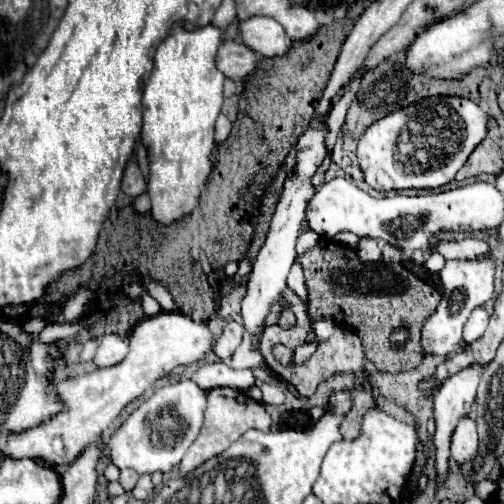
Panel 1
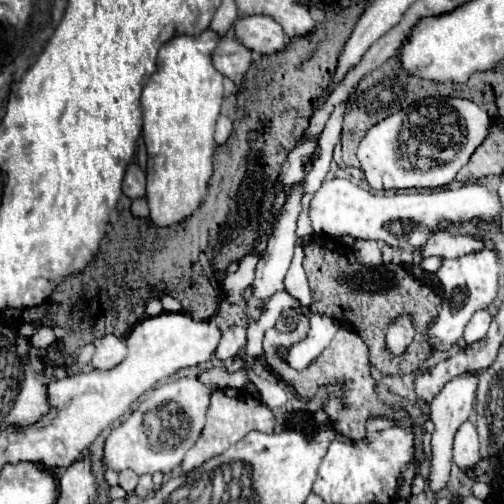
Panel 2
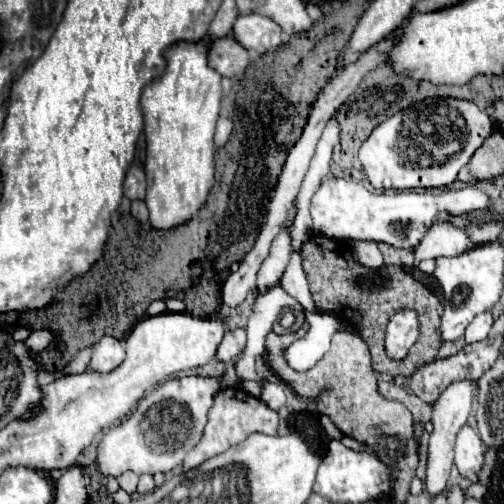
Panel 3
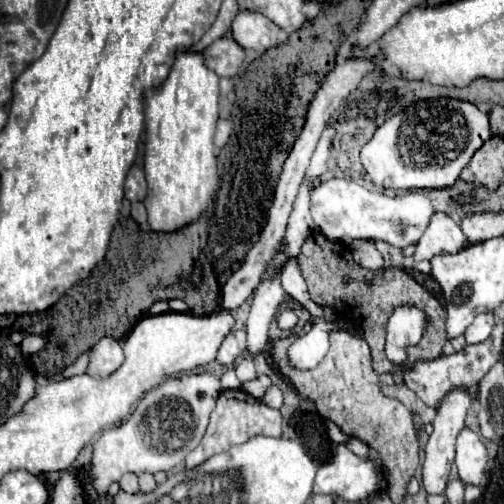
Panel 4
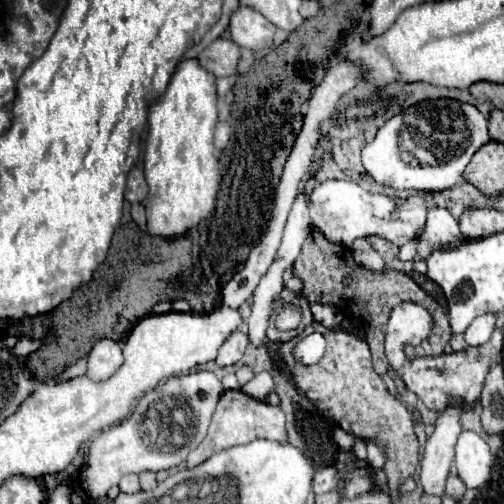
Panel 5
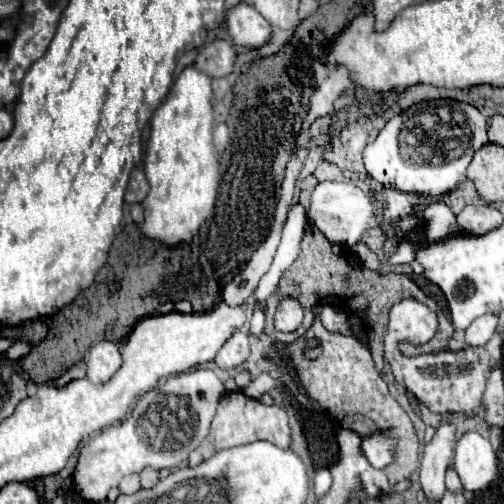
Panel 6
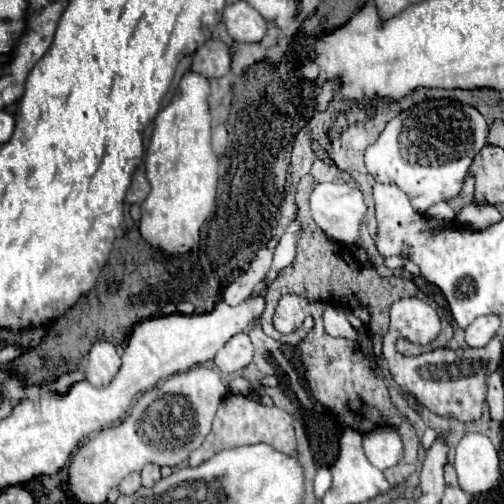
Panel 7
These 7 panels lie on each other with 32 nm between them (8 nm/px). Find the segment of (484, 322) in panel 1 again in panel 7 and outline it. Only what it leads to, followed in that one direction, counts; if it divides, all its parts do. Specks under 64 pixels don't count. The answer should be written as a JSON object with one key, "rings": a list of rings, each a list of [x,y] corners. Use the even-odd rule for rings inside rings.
{"rings":[[[480,316],[466,328],[466,344],[470,348],[482,348],[496,336],[498,328],[500,328],[498,316]]]}

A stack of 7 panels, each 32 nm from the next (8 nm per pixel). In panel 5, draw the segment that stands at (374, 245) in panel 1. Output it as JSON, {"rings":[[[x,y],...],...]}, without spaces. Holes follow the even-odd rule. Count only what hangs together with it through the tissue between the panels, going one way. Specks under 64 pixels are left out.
{"rings":[[[356,240],[352,244],[352,254],[356,264],[368,268],[368,270],[382,270],[384,268],[384,260],[380,258],[380,254],[376,250],[372,250],[372,246],[366,240]]]}

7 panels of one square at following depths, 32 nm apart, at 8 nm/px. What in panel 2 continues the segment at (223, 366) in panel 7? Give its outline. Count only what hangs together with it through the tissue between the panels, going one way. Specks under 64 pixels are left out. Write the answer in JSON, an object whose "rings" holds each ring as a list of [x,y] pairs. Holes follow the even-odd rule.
{"rings":[[[242,326],[226,328],[216,348],[216,358],[220,358],[222,362],[232,362],[244,344],[246,344],[246,328]]]}

